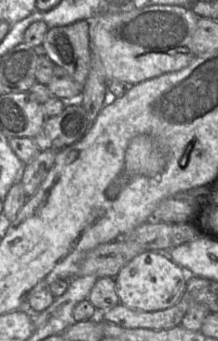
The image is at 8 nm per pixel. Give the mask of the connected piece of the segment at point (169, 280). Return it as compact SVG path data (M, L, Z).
M144 251L124 265L115 277L120 303L126 307L153 312L174 306L186 291L187 280L182 267L165 253Z

